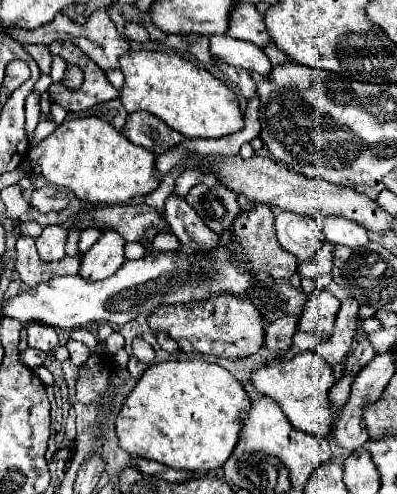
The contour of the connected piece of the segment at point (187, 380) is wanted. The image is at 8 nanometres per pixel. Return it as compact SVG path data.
M182 359L150 365L124 399L116 415L120 447L144 457L192 473L212 471L230 457L240 433L240 411L250 407L242 383L216 363Z

